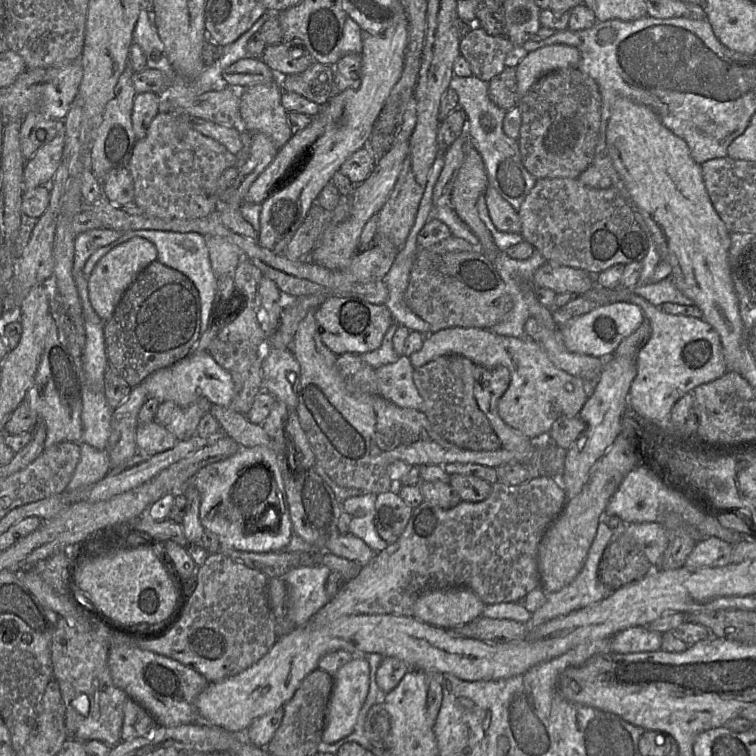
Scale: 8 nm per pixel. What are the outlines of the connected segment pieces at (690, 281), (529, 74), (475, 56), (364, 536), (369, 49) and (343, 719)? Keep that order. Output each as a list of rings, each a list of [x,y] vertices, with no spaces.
[[[619,97],[615,100],[610,110],[610,119],[606,130],[606,144],[608,148],[609,155],[612,159],[615,170],[618,172],[622,178],[633,202],[638,206],[639,212],[643,216],[645,223],[647,224],[652,238],[656,243],[661,260],[666,260],[672,266],[671,276],[674,279],[676,287],[688,298],[694,301],[694,304],[702,311],[703,319],[709,323],[712,327],[716,329],[719,334],[722,352],[724,355],[724,360],[728,371],[737,371],[741,369],[741,334],[743,330],[743,322],[739,313],[739,302],[737,294],[734,288],[734,282],[731,277],[731,270],[729,265],[729,249],[731,246],[730,232],[727,229],[725,223],[720,218],[715,208],[712,205],[708,192],[706,190],[701,164],[696,163],[691,157],[689,147],[685,140],[676,136],[672,131],[665,127],[658,115],[648,106],[636,103],[626,97]]]
[[[553,44],[528,53],[516,67],[519,99],[545,73],[563,68],[578,68],[579,61],[579,50],[565,44]]]
[[[479,26],[460,40],[459,50],[470,65],[472,75],[489,82],[505,69],[505,59],[514,44],[504,36],[493,36]]]
[[[363,494],[347,498],[344,511],[350,516],[350,533],[364,541],[376,553],[385,550],[388,543],[378,534],[375,525],[376,495]]]
[[[405,12],[395,14],[392,24],[381,34],[362,31],[362,65],[359,80],[350,88],[330,97],[324,105],[326,127],[323,134],[287,173],[287,180],[280,182],[278,190],[261,204],[257,236],[261,247],[282,254],[316,203],[319,193],[332,181],[333,175],[340,171],[343,163],[354,152],[367,146],[374,123],[401,76],[407,40],[408,19]]]
[[[356,654],[337,671],[328,704],[327,722],[322,735],[323,742],[327,744],[336,743],[353,732],[358,714],[368,694],[369,683],[370,667],[365,654]]]

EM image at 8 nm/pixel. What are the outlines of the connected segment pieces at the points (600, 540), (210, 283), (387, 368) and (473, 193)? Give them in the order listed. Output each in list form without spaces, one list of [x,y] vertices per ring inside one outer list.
[[[606,519],[601,520],[598,524],[594,541],[579,574],[570,584],[561,590],[546,594],[546,602],[532,614],[531,621],[526,624],[527,626],[535,627],[554,618],[565,616],[584,607],[594,605],[612,593],[612,591],[599,581],[598,566],[606,547],[614,539],[614,537],[615,532],[609,527]]]
[[[132,230],[122,234],[122,236],[105,247],[99,247],[89,258],[83,268],[83,274],[89,278],[100,259],[119,245],[129,241],[134,237],[142,237],[152,242],[158,252],[158,261],[162,264],[174,268],[189,277],[198,289],[201,302],[200,313],[200,333],[203,334],[209,326],[212,313],[215,312],[215,298],[217,292],[218,279],[211,267],[209,251],[206,245],[206,237],[197,232],[174,232],[161,230]]]
[[[405,355],[394,363],[375,368],[378,393],[401,408],[422,412],[423,399],[413,382],[413,371],[410,358]]]
[[[467,142],[465,145],[465,158],[463,165],[461,166],[456,180],[454,182],[450,199],[451,203],[463,222],[465,222],[471,231],[477,236],[480,241],[480,250],[494,263],[495,256],[500,252],[500,249],[495,244],[494,239],[481,220],[477,210],[477,201],[480,195],[484,195],[484,192],[489,184],[488,177],[486,174],[485,165],[480,153],[477,149],[471,144]]]

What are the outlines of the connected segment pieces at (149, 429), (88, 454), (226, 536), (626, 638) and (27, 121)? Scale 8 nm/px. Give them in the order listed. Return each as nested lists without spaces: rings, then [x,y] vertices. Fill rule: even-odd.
[[[157,421],[139,424],[136,429],[136,444],[140,452],[156,454],[172,449],[178,440]]]
[[[85,442],[80,443],[80,459],[67,485],[67,491],[94,485],[111,470],[110,458],[105,449],[99,450]]]
[[[266,446],[241,447],[231,457],[200,469],[187,481],[183,489],[186,487],[195,487],[200,493],[200,522],[204,529],[218,536],[221,547],[256,553],[282,552],[295,535],[286,500],[284,482],[280,472],[279,453],[274,449]],[[264,505],[274,507],[274,509],[269,510],[272,514],[269,513],[266,516],[268,511],[265,512]],[[259,523],[260,525],[266,524],[264,526],[266,528],[268,526],[271,526],[271,528],[239,532],[242,529],[259,529]]]
[[[643,626],[632,627],[614,635],[611,651],[619,654],[658,651],[661,648],[662,633]]]
[[[31,111],[23,119],[20,130],[23,157],[28,161],[38,149],[65,132],[63,119],[52,119],[39,111]]]

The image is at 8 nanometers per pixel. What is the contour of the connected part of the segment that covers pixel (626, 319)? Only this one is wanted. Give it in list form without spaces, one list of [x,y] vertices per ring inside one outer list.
[[[622,301],[599,305],[572,323],[559,328],[559,331],[568,351],[606,360],[614,353],[622,340],[631,335],[641,325],[644,319],[644,313],[638,305]]]

